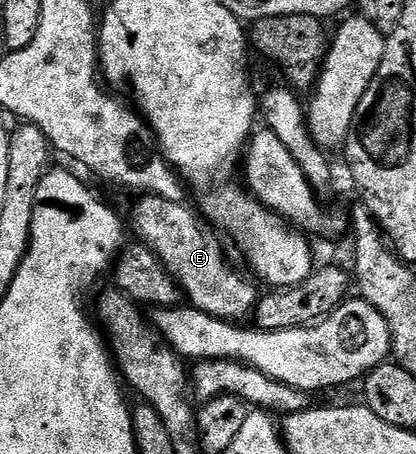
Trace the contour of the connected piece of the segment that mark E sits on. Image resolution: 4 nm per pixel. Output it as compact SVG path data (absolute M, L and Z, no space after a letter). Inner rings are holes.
M144 194L141 197L141 200L132 208L132 228L136 231L135 239L139 243L145 244L160 259L162 266L166 266L168 273L176 280L176 285L179 286L183 299L191 307L202 310L219 320L247 321L244 319L247 316L249 319L256 311L257 285L247 275L244 277L232 265L231 258L224 253L224 244L220 241L222 239L221 233L211 224L205 222L199 211L191 212L186 206L187 203L170 202L166 198L151 194Z

